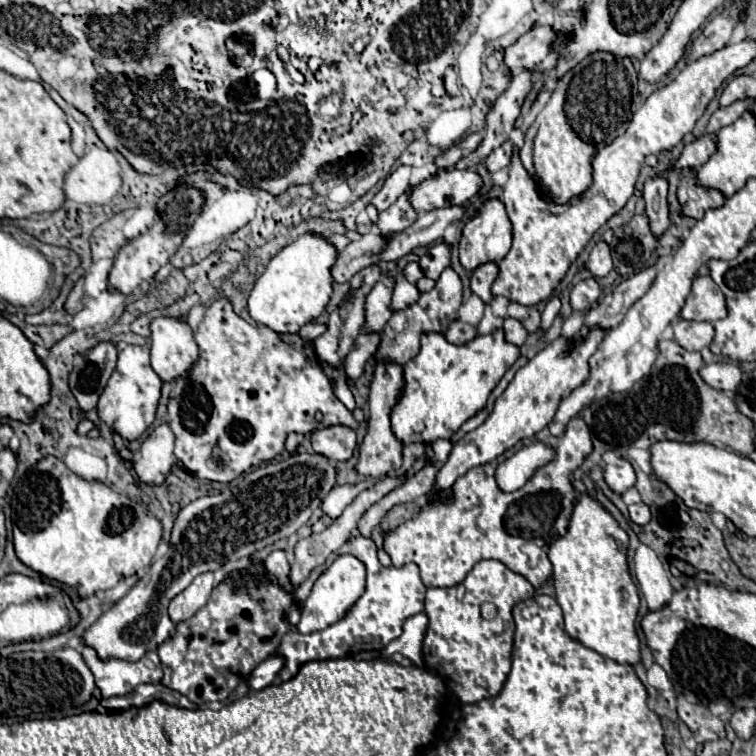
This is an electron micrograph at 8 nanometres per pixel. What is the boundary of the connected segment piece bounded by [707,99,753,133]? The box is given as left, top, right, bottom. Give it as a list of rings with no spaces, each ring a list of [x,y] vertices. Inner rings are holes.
[[[745,99],[745,101],[735,101],[729,107],[719,107],[709,119],[707,133],[717,133],[721,127],[737,121],[737,117],[741,117],[741,113],[745,113],[745,109],[751,109],[751,103],[753,103],[753,99]]]

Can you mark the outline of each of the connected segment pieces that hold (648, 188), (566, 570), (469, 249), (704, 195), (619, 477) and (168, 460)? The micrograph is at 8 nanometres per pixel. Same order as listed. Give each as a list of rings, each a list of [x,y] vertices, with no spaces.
[[[657,175],[653,179],[645,181],[643,197],[647,203],[647,215],[651,229],[657,237],[661,237],[669,227],[669,215],[667,215],[667,179]]]
[[[581,495],[575,503],[575,511],[567,529],[567,535],[557,539],[549,547],[549,561],[553,565],[553,579],[557,589],[557,603],[563,609],[565,631],[571,639],[581,645],[601,653],[607,659],[625,665],[637,665],[639,655],[639,637],[635,633],[635,619],[639,609],[639,591],[629,575],[627,567],[627,533],[617,525],[617,521],[589,495]]]
[[[489,199],[483,209],[471,219],[465,223],[463,227],[463,235],[461,235],[461,241],[459,241],[459,261],[463,265],[465,271],[473,271],[477,269],[479,265],[483,263],[499,263],[509,247],[511,247],[511,221],[507,217],[507,211],[503,207],[503,203],[499,199]]]
[[[689,173],[687,179],[681,181],[681,185],[677,189],[677,199],[683,205],[681,213],[685,217],[693,217],[693,219],[701,219],[705,215],[705,211],[717,209],[725,203],[725,197],[719,191],[697,187],[693,173]]]
[[[607,451],[603,455],[603,461],[607,463],[605,483],[609,485],[609,489],[613,493],[623,495],[627,489],[631,489],[635,485],[635,471],[627,459],[615,455],[613,451]]]
[[[167,425],[155,427],[143,441],[141,455],[135,459],[135,473],[143,485],[163,485],[175,463],[175,437]]]

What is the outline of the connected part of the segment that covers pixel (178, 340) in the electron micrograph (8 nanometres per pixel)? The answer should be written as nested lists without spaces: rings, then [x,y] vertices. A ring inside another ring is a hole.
[[[157,317],[151,323],[151,367],[161,381],[183,377],[197,361],[199,347],[185,321]]]

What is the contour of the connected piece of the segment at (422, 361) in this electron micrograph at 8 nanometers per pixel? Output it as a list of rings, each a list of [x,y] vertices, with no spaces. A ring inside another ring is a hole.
[[[501,329],[489,335],[477,335],[471,343],[465,345],[451,345],[441,333],[425,333],[421,337],[419,355],[403,367],[403,375],[405,375],[403,395],[391,413],[393,433],[405,445],[417,441],[429,445],[437,439],[449,439],[467,419],[471,419],[485,407],[489,393],[505,375],[505,371],[517,361],[517,357],[519,357],[519,347],[507,343]]]

